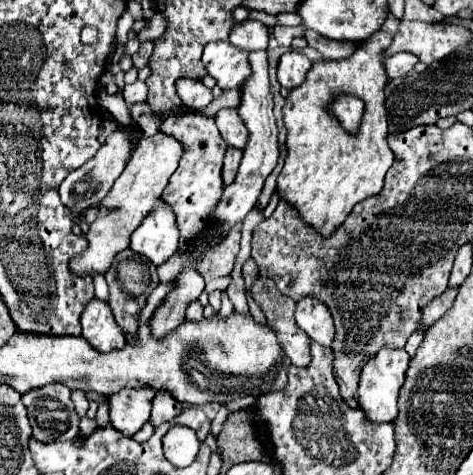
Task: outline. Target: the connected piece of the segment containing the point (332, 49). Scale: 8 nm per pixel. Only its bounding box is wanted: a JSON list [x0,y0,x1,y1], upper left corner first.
[303,31,357,59]

